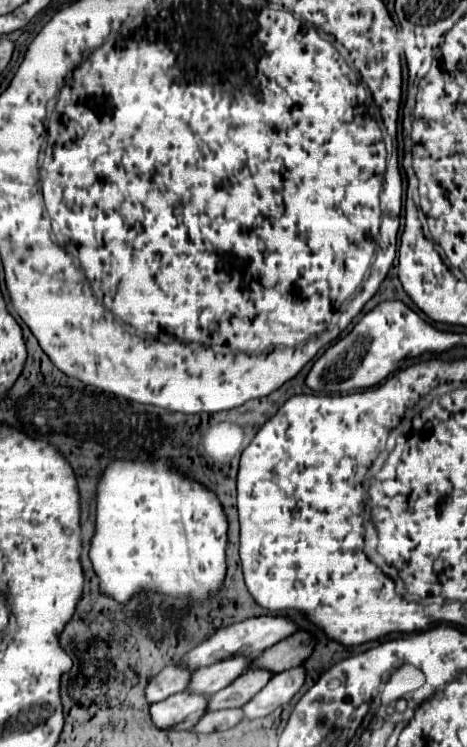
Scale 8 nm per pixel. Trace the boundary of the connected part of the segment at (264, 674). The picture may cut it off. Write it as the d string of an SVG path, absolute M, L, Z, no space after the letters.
M261 668L247 670L241 674L233 684L229 684L225 690L219 690L209 698L209 710L221 710L221 708L237 708L247 704L257 692L265 688L265 684L273 678L273 672Z

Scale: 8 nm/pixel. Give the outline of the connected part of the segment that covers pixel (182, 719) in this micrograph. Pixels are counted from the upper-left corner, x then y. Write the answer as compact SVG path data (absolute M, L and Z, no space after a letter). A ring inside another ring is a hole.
M183 690L165 698L163 702L151 704L151 716L163 730L189 730L207 712L207 696Z

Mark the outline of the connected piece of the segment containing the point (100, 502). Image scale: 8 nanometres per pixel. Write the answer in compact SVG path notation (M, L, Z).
M115 460L105 470L97 492L97 528L89 556L101 580L101 590L115 598L115 602L127 602L145 588L153 588L161 594L205 600L207 592L215 592L223 584L225 544L227 518L217 496L199 486L199 482L181 478L171 464L163 460Z

